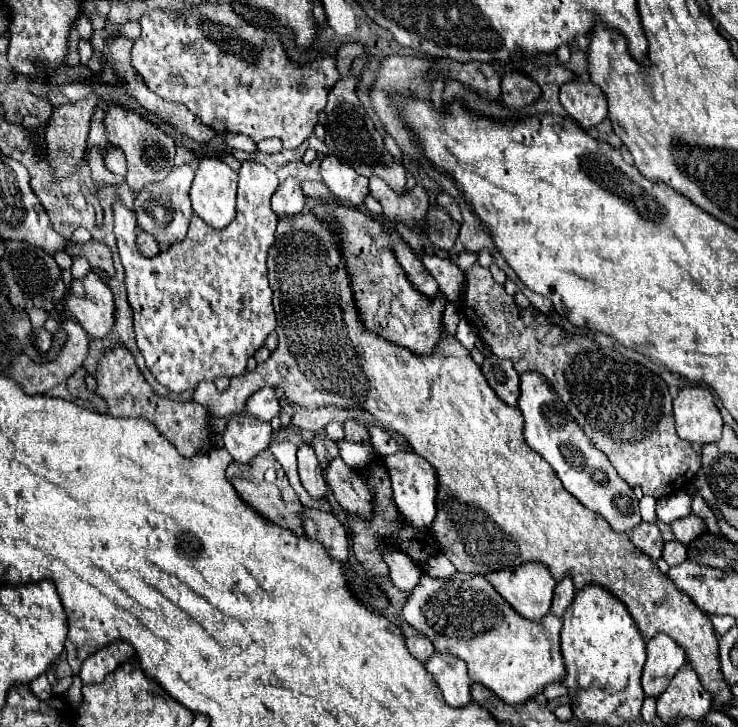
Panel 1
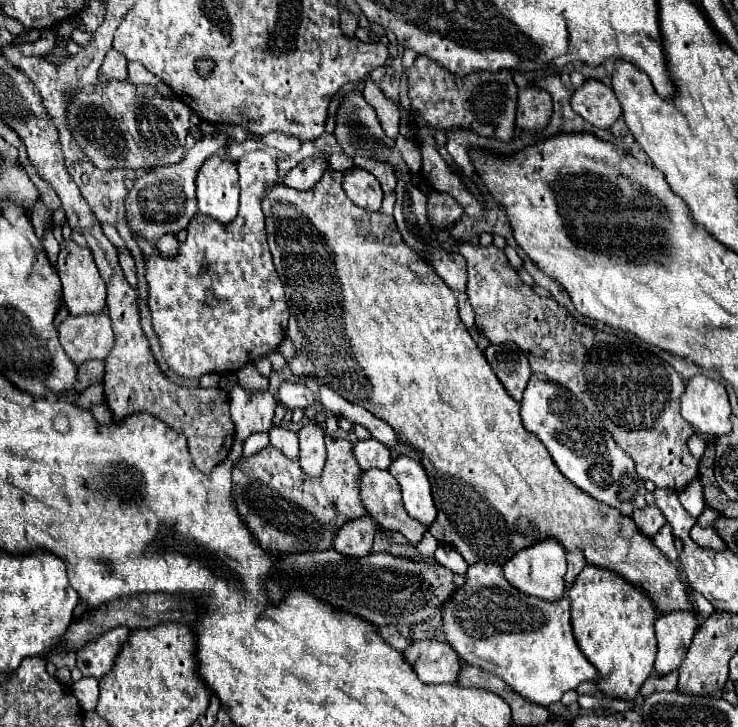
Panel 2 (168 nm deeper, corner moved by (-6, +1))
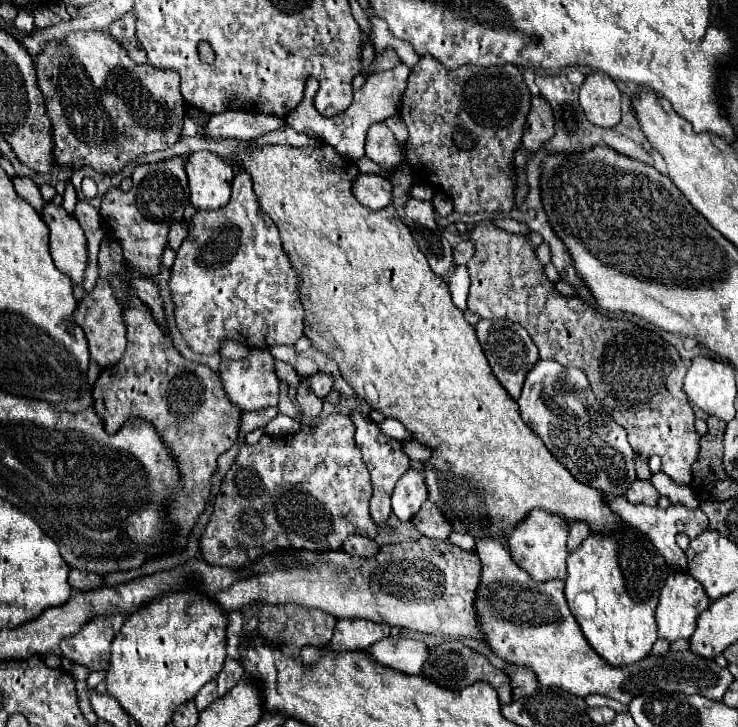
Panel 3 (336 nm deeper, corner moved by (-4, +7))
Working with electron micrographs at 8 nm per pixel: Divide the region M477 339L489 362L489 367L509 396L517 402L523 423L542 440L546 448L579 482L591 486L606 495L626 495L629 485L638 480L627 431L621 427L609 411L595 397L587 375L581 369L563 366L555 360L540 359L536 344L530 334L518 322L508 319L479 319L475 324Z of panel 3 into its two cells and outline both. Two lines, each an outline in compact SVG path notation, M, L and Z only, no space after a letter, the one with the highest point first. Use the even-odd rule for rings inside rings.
M479 319L475 324L477 339L489 362L489 367L501 386L513 400L517 400L522 392L528 372L540 360L540 354L530 334L518 322L508 319Z
M540 359L525 378L522 392L516 400L523 423L542 440L546 448L579 482L591 486L606 495L626 495L629 485L638 480L627 431L621 427L609 411L595 397L587 375L581 369L563 366L555 360Z

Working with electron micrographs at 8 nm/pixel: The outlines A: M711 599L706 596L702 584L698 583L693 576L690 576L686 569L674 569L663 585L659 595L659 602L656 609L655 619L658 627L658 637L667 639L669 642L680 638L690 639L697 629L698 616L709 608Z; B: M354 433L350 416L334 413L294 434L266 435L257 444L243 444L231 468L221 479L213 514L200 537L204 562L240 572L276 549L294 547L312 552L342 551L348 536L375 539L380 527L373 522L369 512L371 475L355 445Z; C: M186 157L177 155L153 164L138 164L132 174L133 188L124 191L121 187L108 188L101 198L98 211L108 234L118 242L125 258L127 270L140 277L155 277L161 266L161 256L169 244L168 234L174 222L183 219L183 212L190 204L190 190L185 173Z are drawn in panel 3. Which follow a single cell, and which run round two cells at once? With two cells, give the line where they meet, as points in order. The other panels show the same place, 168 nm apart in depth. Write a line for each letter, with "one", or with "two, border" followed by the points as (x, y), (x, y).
A: one
B: one
C: one

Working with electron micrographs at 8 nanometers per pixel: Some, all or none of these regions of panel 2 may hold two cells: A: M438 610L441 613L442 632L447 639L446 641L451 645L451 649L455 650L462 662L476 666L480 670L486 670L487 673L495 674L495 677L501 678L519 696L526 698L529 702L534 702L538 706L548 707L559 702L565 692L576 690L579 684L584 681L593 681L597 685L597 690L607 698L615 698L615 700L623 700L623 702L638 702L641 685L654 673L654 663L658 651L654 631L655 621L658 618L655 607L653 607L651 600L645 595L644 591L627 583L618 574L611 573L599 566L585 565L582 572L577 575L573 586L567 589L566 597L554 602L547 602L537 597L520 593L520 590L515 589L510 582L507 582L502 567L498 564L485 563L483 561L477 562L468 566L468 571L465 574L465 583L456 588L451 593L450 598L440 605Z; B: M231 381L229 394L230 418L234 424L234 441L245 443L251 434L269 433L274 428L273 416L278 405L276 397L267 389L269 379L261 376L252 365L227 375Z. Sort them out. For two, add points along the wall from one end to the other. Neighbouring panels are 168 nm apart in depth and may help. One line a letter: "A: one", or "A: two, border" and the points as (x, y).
A: two, border (566, 597), (570, 605), (569, 620), (571, 631), (578, 649), (597, 672), (594, 681)
B: two, border (236, 373), (237, 383), (248, 391), (262, 391), (266, 389)

